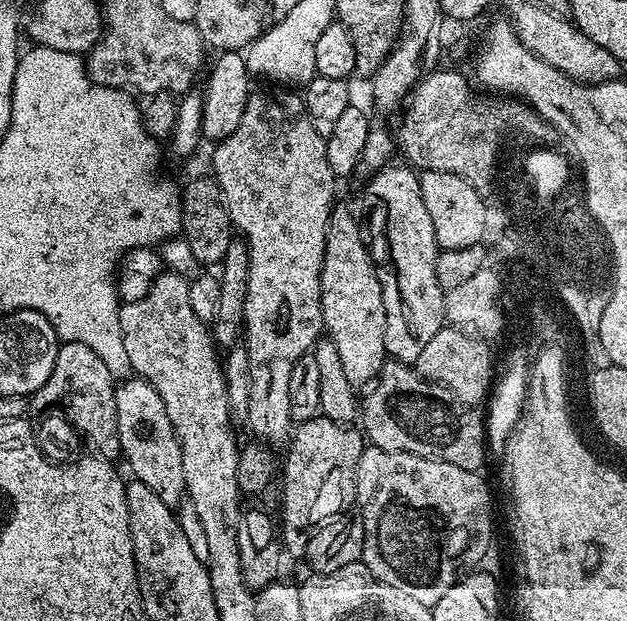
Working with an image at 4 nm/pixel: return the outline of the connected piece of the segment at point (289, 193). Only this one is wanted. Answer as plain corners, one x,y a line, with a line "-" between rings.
257,90
250,91
247,98
247,106
243,110
243,118
239,122
239,126
235,126
235,130
231,130
231,134
227,138
223,138
214,148
213,152
213,172
217,185
221,188
221,199
225,202
225,208
229,211
229,223
233,225
234,229
243,237
247,250
249,251
249,277
247,278
247,302
245,303
245,318
243,321
243,343
246,348
247,358
250,360
251,372
251,396
250,408
247,417
247,424
253,427
254,437
260,438
265,442
274,442
273,440
281,440
290,435
291,429
294,427
293,419
291,418
291,369
294,368
295,362
299,362
299,358
310,355
311,349
318,340
322,339
323,329
325,323
323,322
323,314
321,313
321,271
323,270
323,258
325,257
325,243
327,242
327,230
329,229
329,215
333,212
335,197
333,191
336,190
338,181
335,179
331,166
327,162
327,146
325,145
325,137
319,134
319,130
315,130
315,126
311,122
311,118
305,113
305,102
300,95
297,96
296,91
293,90
273,90
277,92
257,92

